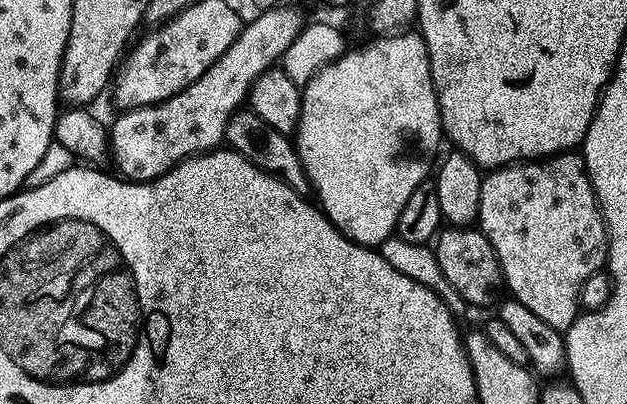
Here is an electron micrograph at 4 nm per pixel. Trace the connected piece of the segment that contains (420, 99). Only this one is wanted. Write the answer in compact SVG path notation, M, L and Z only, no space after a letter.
M405 31L371 40L319 68L301 88L302 108L292 142L309 186L318 194L317 206L342 235L376 249L393 236L400 211L413 191L433 172L444 132L427 43L421 32Z

